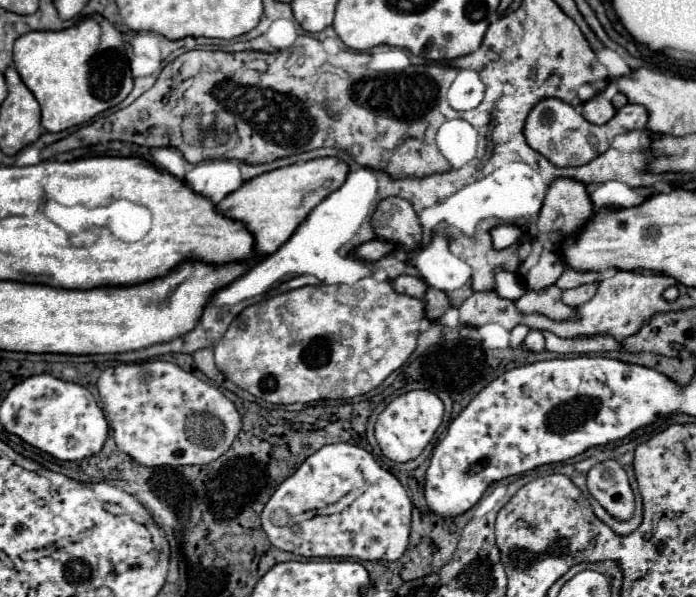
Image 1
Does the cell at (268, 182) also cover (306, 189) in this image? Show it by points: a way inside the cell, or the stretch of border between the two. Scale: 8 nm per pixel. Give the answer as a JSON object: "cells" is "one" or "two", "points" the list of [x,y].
{"cells":"one","points":[[288,183]]}

